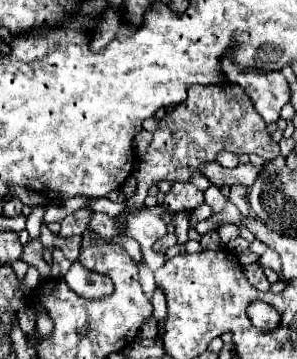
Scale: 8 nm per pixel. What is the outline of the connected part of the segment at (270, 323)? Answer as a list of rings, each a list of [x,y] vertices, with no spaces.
[[[253,302],[249,308],[247,308],[247,314],[251,318],[251,324],[255,328],[261,328],[261,330],[275,330],[279,326],[279,314],[265,302]]]

